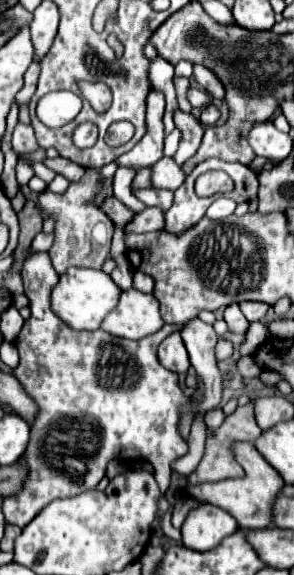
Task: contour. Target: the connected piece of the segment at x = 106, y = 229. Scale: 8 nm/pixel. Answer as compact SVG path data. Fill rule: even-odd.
M86 168L84 176L78 182L70 182L66 192L56 194L52 190L44 190L38 194L40 208L54 218L54 244L48 250L54 270L58 274L66 272L70 266L88 266L100 270L104 262L110 258L110 244L114 234L112 220L100 210L100 206L94 202L96 196L104 188L104 178L98 168Z

